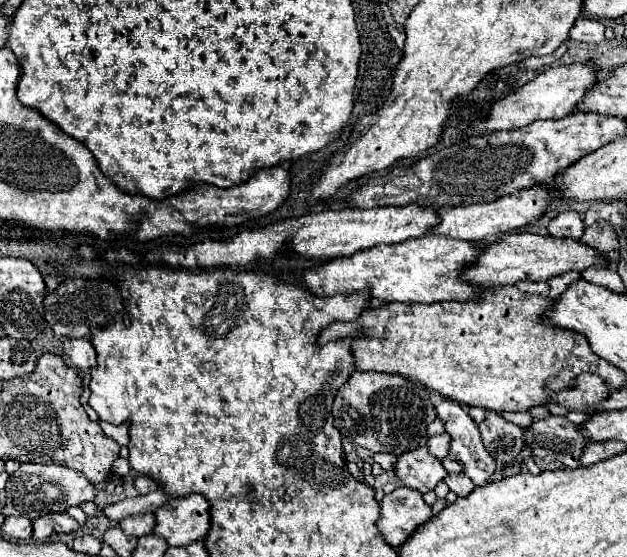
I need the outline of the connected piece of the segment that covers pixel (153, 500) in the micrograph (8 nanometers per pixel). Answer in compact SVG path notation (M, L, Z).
M155 490L149 492L147 496L135 496L135 498L125 498L117 504L109 504L105 506L105 516L113 522L119 522L131 514L141 514L141 512L155 512L157 508L161 508L163 504L167 504L167 494L163 490Z

